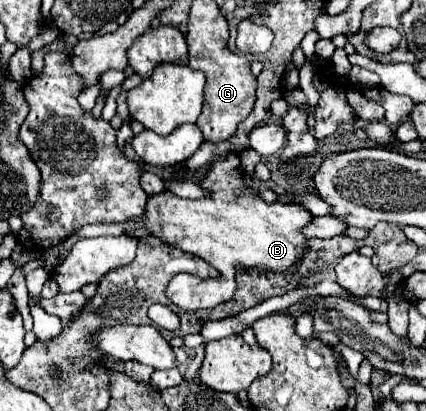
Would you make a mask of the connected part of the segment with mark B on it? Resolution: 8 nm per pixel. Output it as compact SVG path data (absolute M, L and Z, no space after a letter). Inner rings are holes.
M228 155L226 159L216 161L202 181L202 187L210 189L212 197L182 199L170 191L148 197L146 221L140 221L140 227L164 239L164 243L170 243L186 253L204 259L220 271L220 279L176 275L168 283L166 297L184 311L212 309L218 303L232 299L238 267L244 271L262 273L292 273L304 259L308 237L302 233L302 229L312 221L310 211L300 205L268 205L258 195L250 195L240 189L242 177L244 171L240 169L238 155ZM236 191L240 193L240 197L234 197Z

